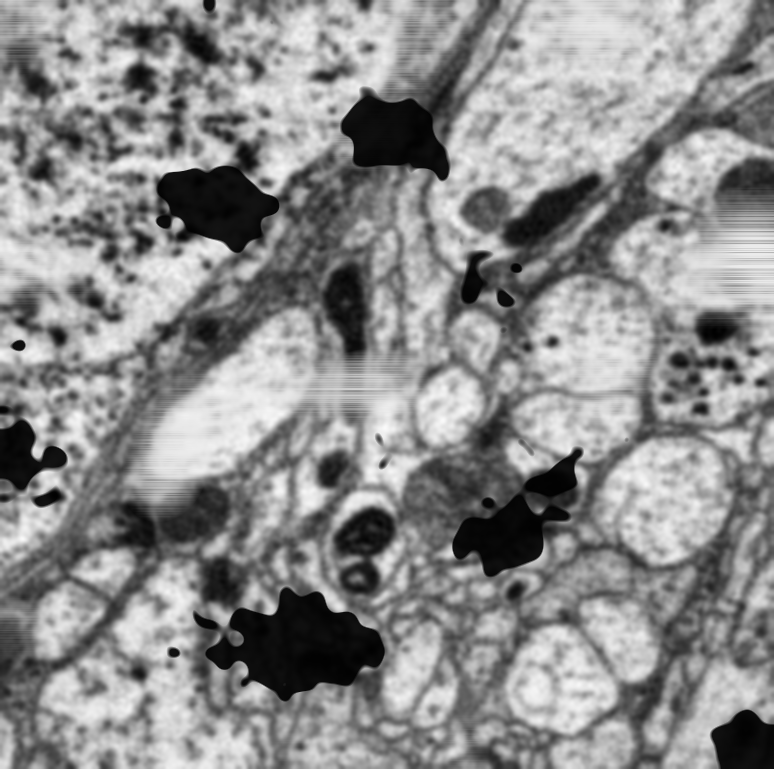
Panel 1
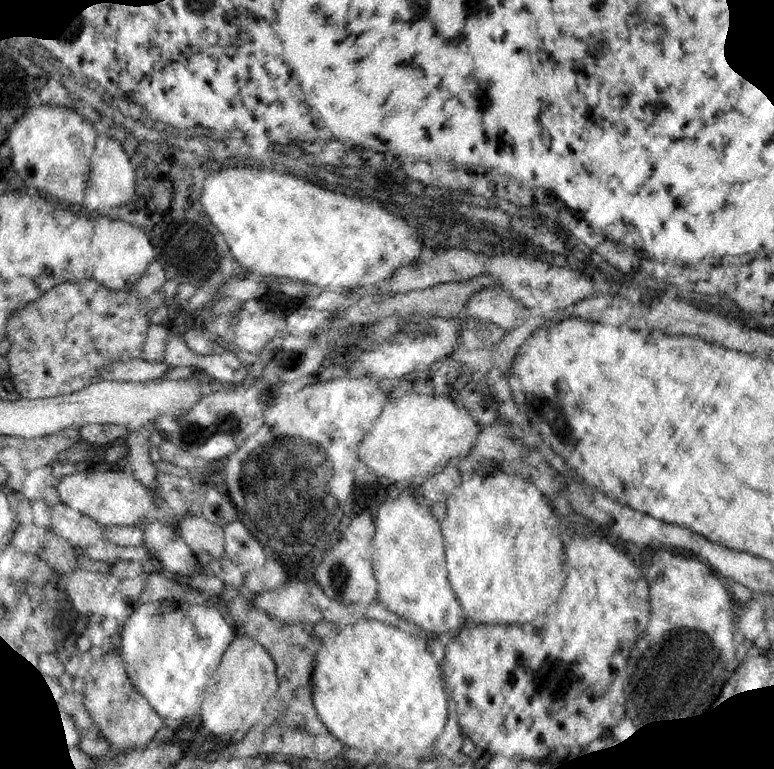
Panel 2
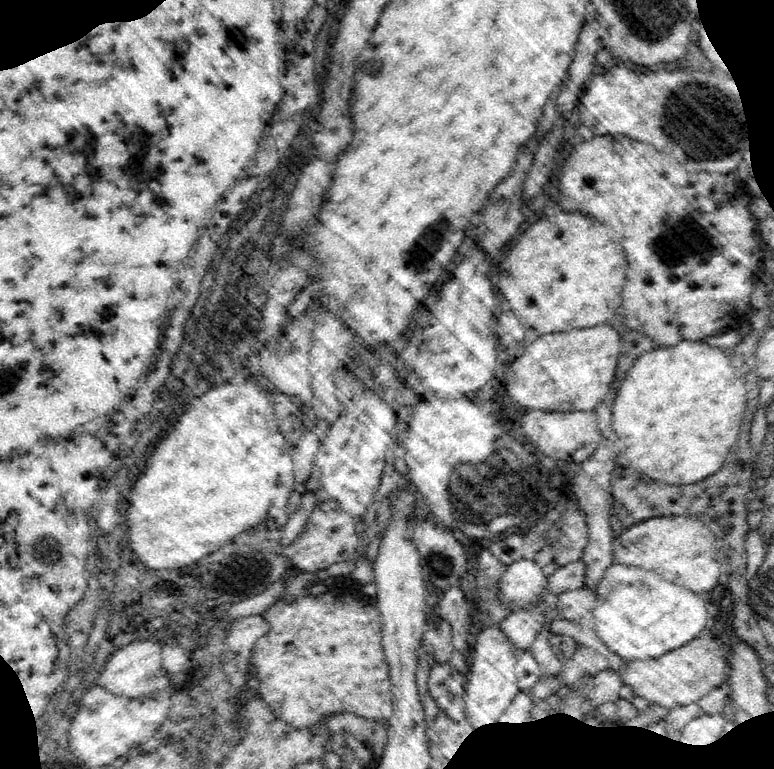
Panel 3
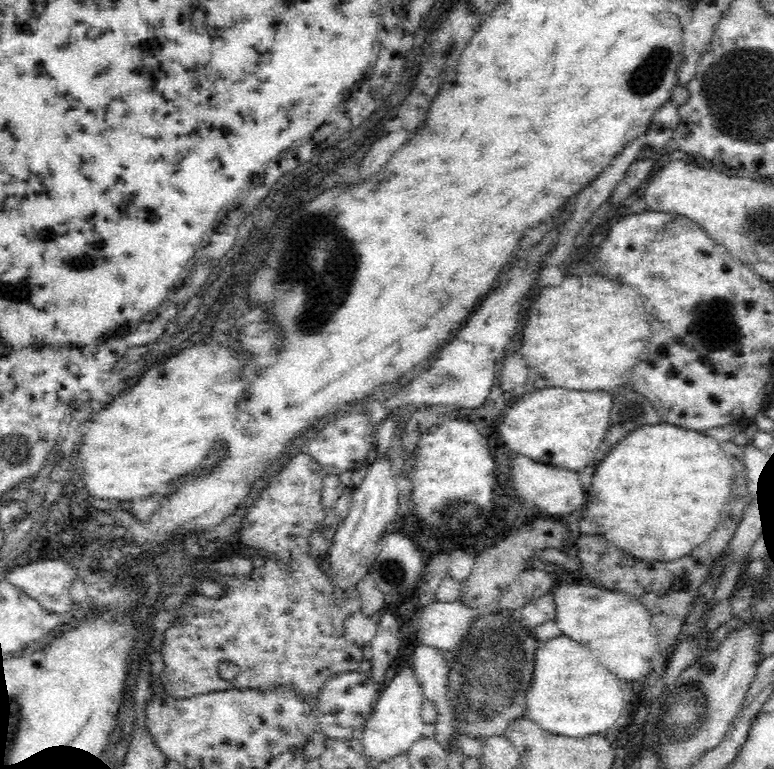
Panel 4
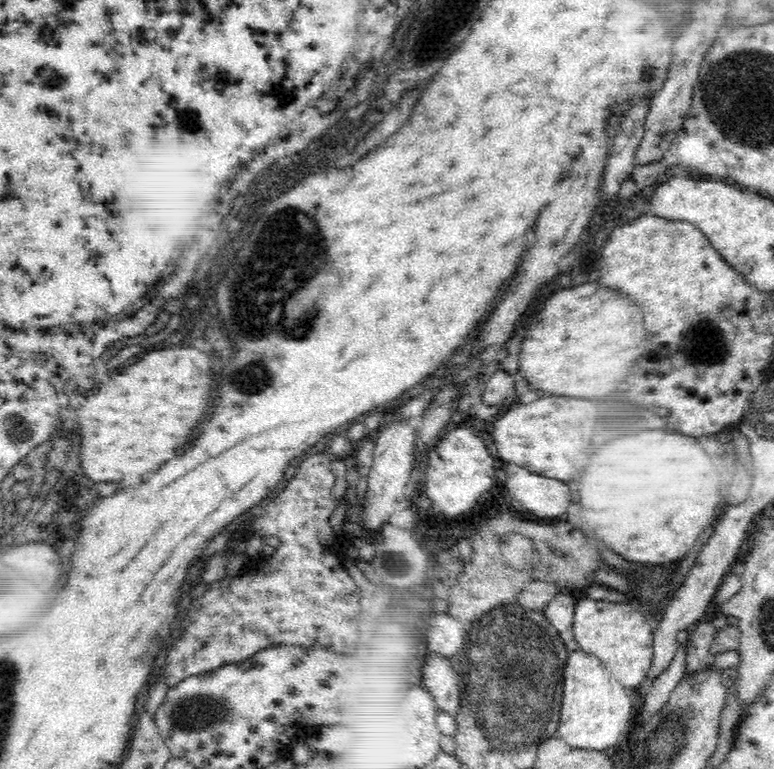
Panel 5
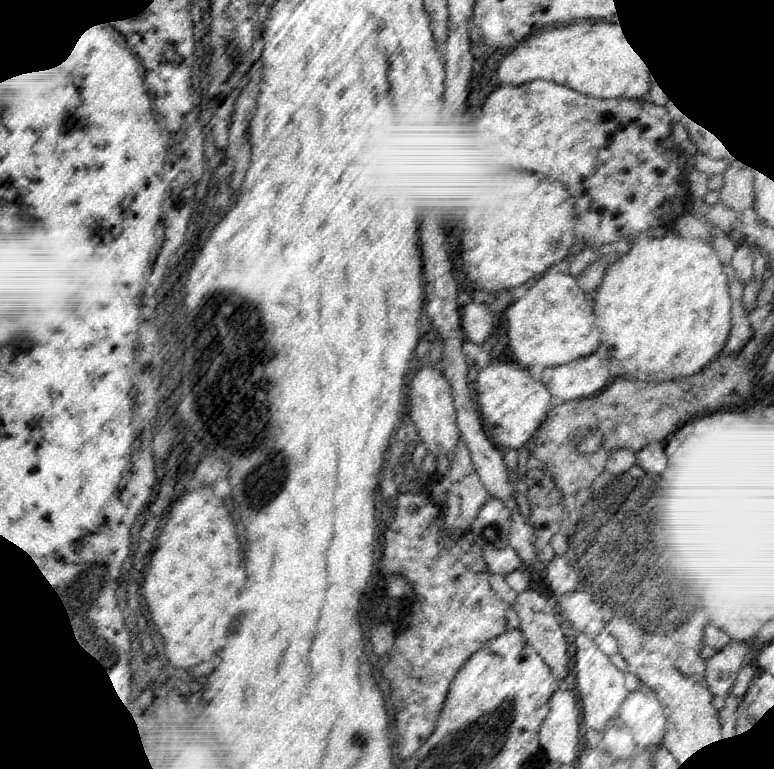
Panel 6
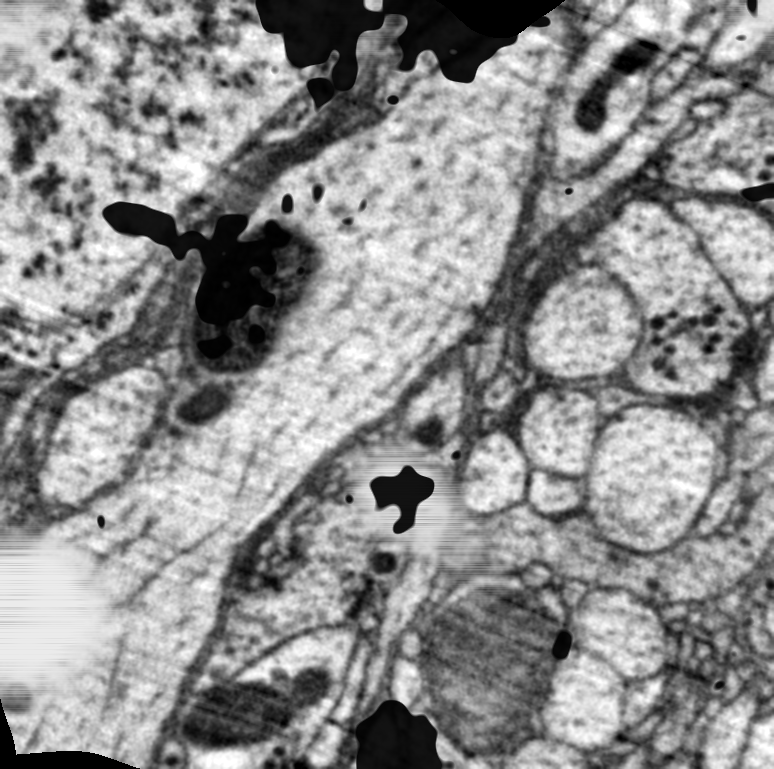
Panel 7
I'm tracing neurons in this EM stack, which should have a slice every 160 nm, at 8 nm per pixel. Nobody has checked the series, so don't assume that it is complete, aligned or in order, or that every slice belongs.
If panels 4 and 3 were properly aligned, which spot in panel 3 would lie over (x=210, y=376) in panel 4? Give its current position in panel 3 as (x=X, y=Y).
(x=212, y=433)

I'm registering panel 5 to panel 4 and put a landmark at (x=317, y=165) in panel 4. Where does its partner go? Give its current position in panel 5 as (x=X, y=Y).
(x=305, y=167)

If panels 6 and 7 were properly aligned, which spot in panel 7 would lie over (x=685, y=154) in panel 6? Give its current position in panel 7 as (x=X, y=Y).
(x=756, y=365)

